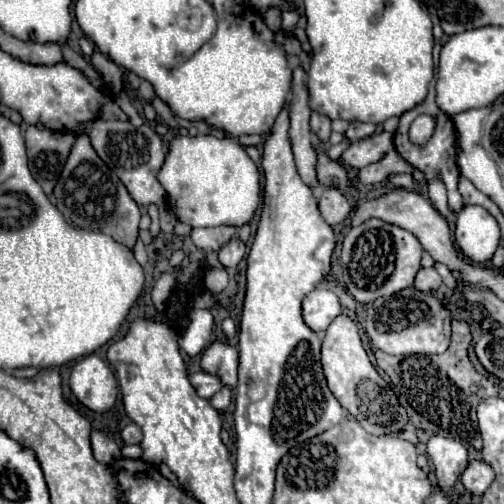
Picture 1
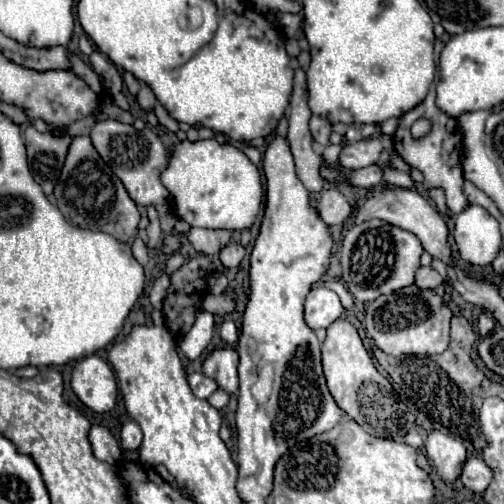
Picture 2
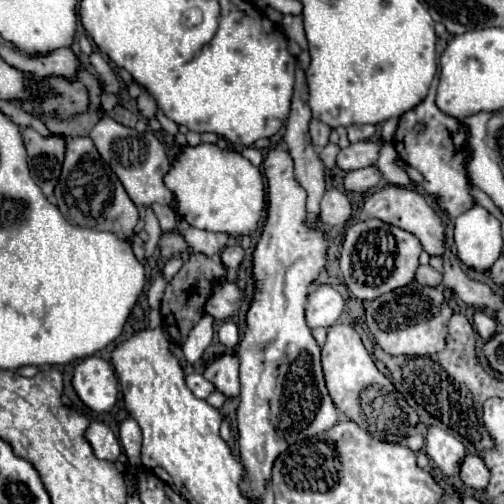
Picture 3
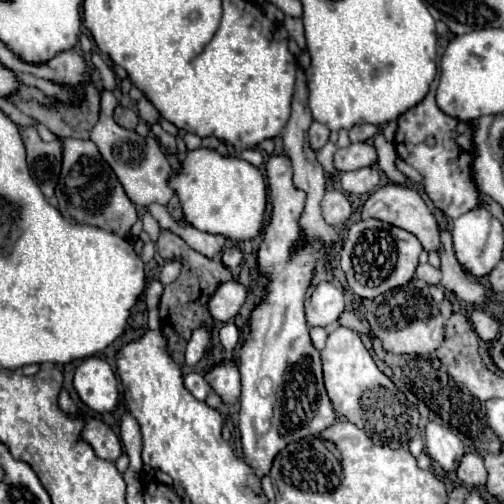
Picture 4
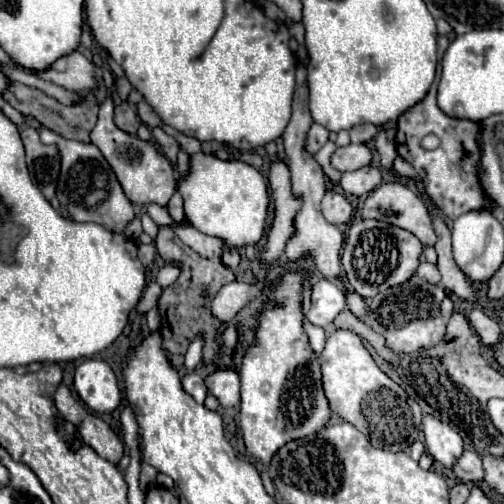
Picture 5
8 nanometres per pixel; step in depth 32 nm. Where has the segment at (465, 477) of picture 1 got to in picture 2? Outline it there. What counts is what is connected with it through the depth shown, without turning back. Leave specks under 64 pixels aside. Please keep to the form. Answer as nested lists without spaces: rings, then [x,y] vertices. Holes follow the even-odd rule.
[[[470,456],[470,458],[466,458],[466,462],[464,462],[460,480],[462,480],[462,484],[464,484],[466,488],[470,488],[472,492],[482,494],[482,492],[486,490],[486,486],[490,484],[490,480],[492,480],[492,470],[484,464],[482,458]]]

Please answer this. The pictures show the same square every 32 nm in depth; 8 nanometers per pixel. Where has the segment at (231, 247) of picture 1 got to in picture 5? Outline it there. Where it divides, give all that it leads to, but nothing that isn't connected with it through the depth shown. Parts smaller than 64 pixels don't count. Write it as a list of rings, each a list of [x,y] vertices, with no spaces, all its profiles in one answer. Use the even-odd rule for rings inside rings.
[[[224,246],[222,262],[224,262],[228,268],[234,270],[234,268],[240,264],[240,254],[238,254],[238,250],[236,250],[236,248],[228,248],[228,246]]]

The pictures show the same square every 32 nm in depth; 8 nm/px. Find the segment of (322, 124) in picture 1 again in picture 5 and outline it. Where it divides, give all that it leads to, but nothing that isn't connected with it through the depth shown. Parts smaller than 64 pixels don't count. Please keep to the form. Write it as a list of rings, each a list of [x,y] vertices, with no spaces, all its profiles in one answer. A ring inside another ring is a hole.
[[[314,124],[308,132],[308,140],[306,140],[306,150],[310,154],[316,154],[324,144],[328,142],[328,130],[320,124]]]

